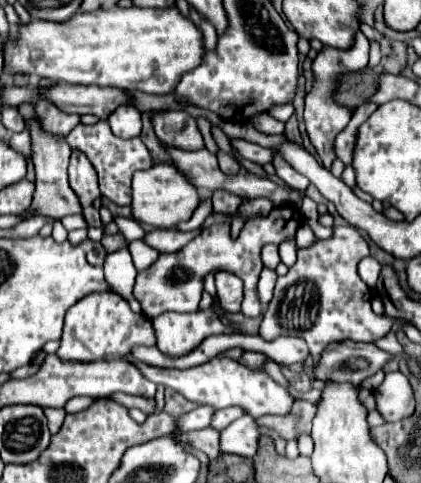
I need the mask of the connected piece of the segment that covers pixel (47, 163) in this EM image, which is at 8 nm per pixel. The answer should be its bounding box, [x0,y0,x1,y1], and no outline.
[19,105,81,221]

